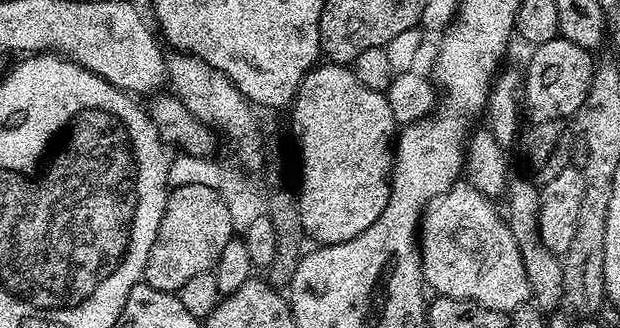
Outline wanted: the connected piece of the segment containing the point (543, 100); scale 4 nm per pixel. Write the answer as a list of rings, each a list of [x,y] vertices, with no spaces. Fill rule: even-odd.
[[[561,36],[535,46],[521,84],[521,105],[527,108],[528,122],[567,121],[578,114],[597,68],[596,58],[591,57],[592,50],[577,47],[577,43],[569,43]]]

